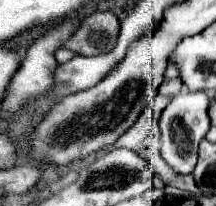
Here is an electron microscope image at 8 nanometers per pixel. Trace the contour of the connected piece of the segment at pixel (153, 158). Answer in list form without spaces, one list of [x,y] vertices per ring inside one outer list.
[[[163,95],[155,97],[149,103],[149,107],[141,113],[137,123],[125,135],[121,135],[121,139],[117,139],[117,143],[113,147],[107,149],[107,151],[111,151],[117,147],[125,147],[125,149],[133,149],[133,151],[141,153],[147,159],[147,163],[157,173],[163,175],[165,183],[175,181],[175,175],[165,167],[165,163],[161,163],[161,157],[159,157],[159,117],[169,101],[171,101],[171,97],[163,97]]]

